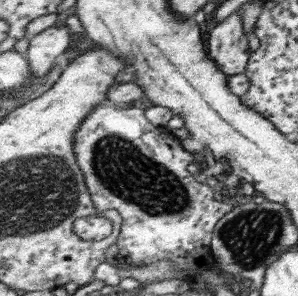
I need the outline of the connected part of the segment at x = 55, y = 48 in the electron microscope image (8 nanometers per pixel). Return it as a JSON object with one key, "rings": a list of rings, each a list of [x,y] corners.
{"rings":[[[53,24],[30,40],[27,57],[33,74],[41,78],[49,74],[55,60],[61,54],[65,54],[65,50],[71,44],[71,30],[69,34],[69,29],[65,27],[65,24],[61,26]]]}

